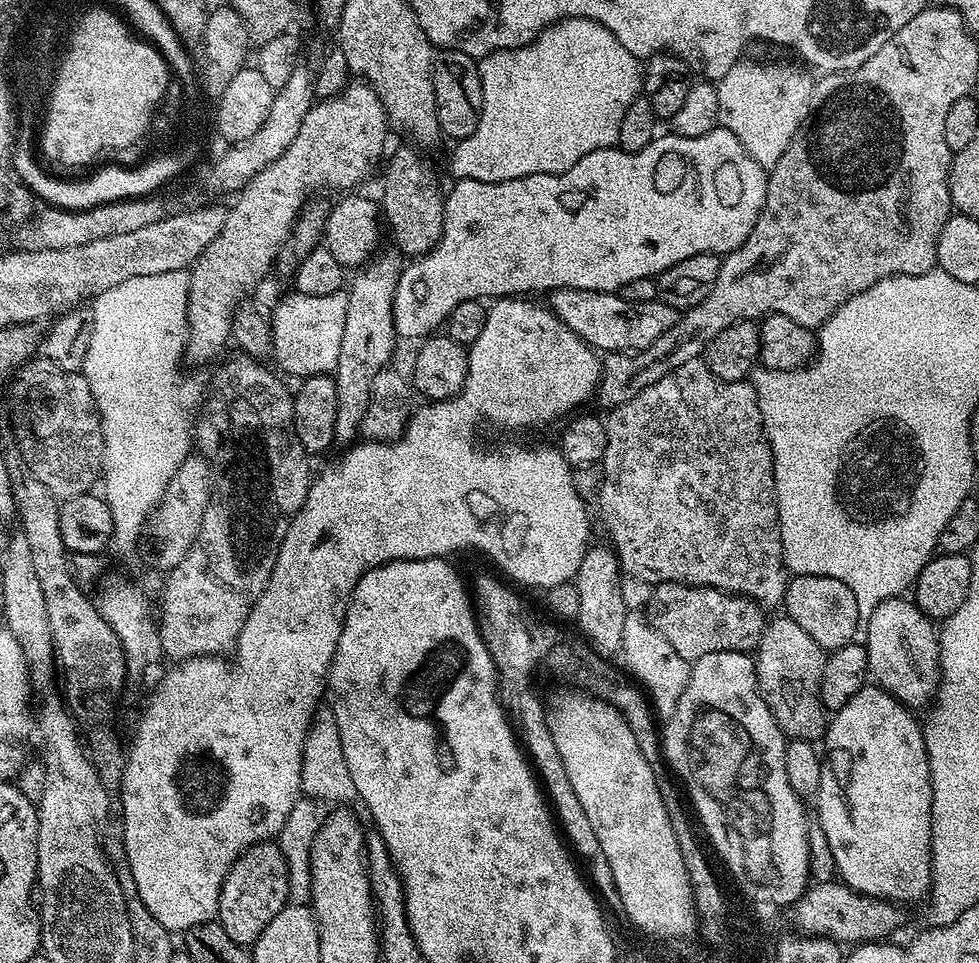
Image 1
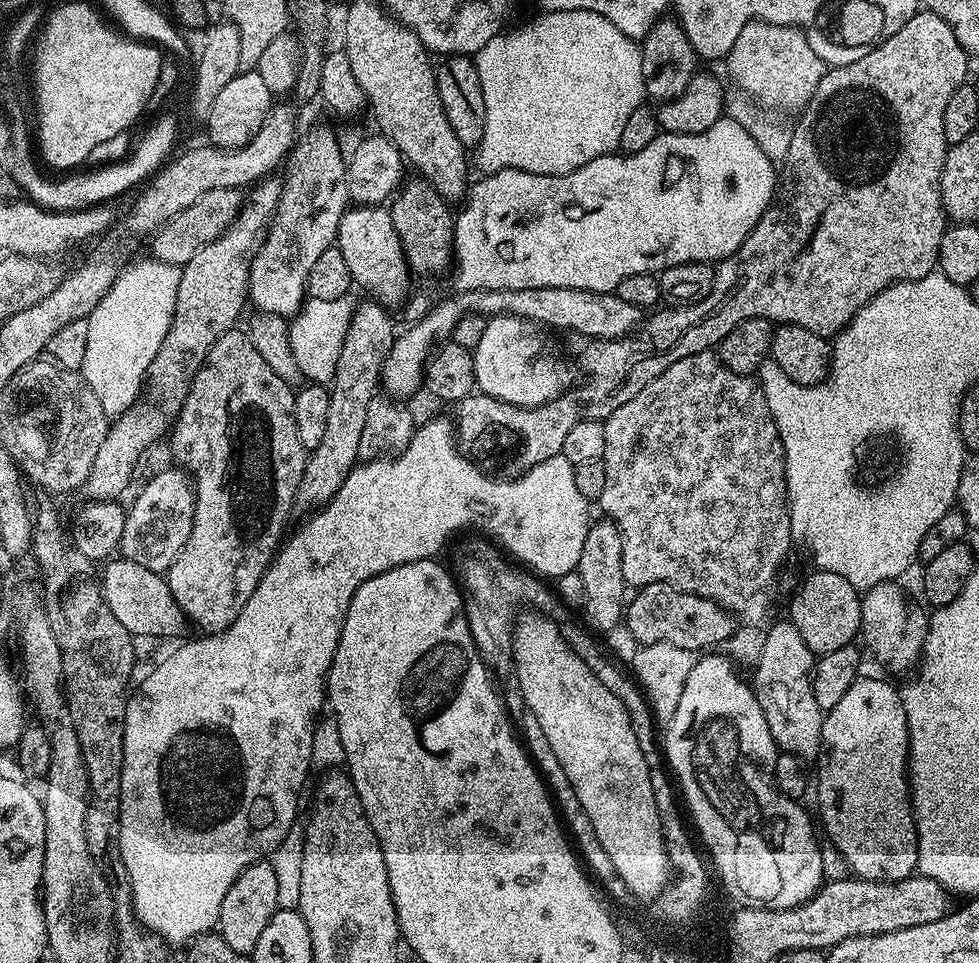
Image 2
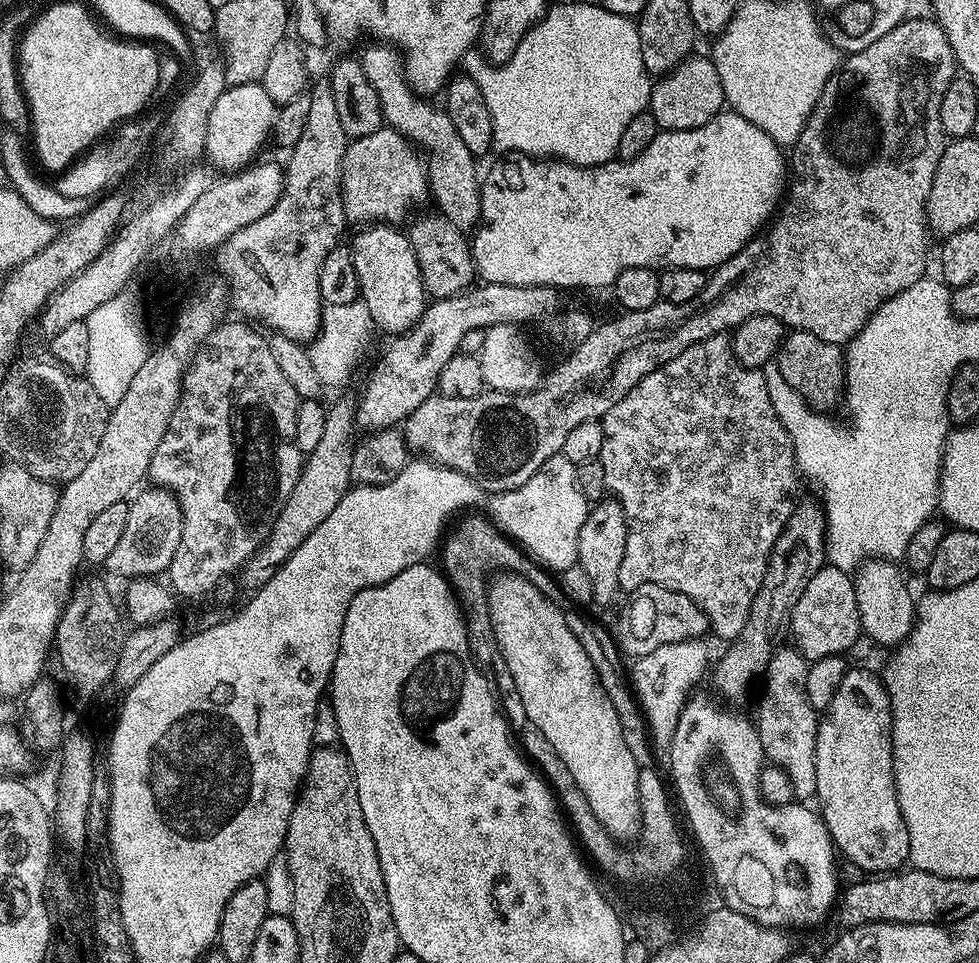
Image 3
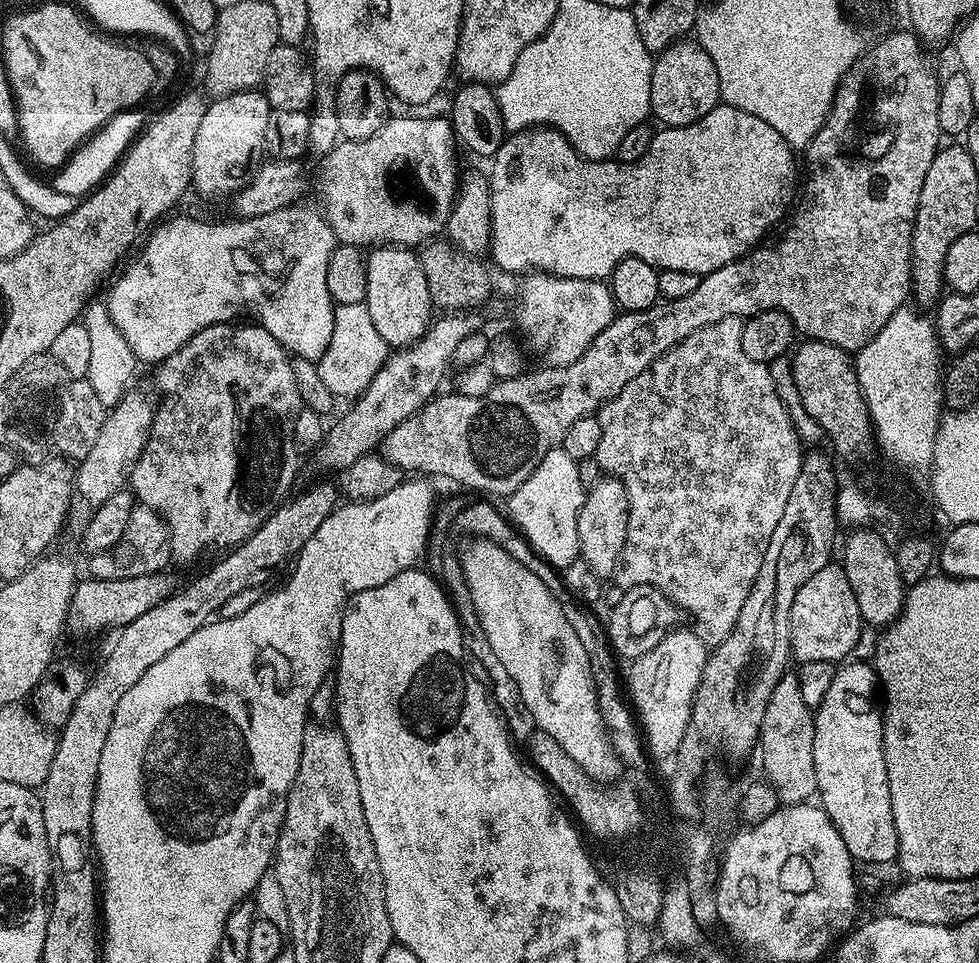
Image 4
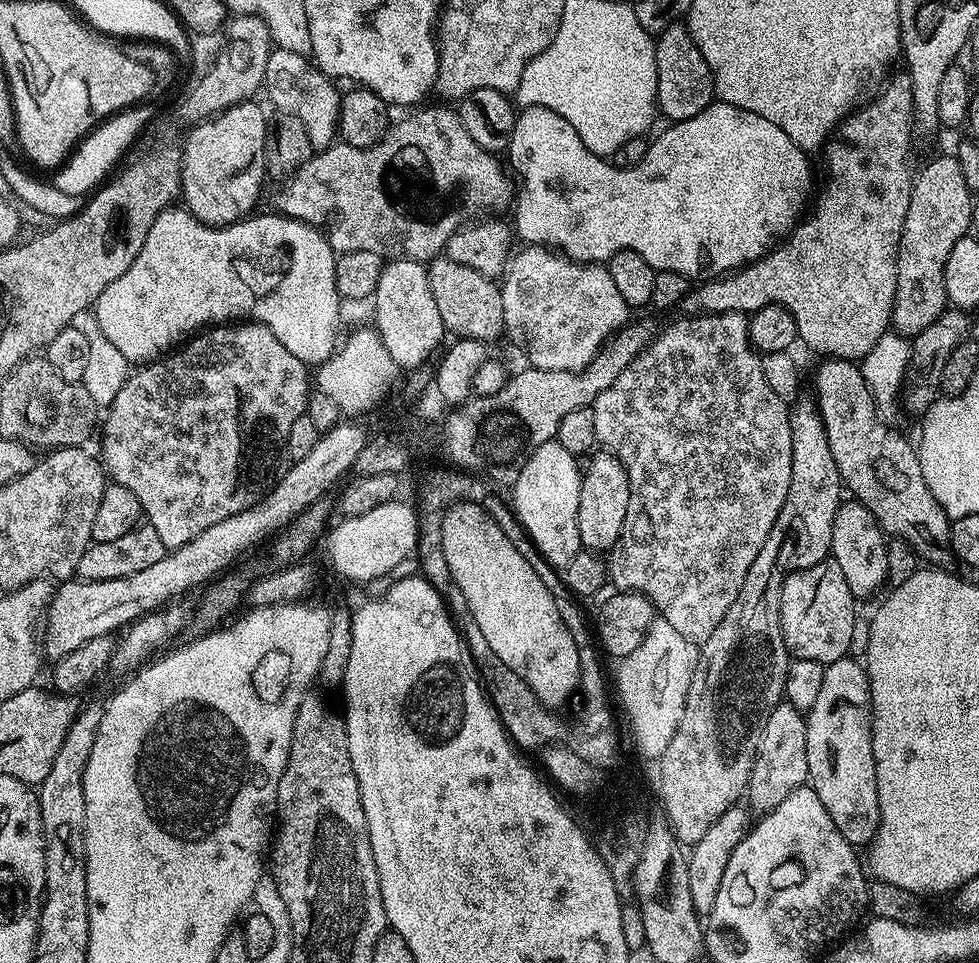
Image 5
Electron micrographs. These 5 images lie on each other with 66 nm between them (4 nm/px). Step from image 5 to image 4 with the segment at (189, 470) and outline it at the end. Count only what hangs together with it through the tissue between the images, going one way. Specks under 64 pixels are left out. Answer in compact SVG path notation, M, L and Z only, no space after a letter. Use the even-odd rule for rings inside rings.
M229 322L203 328L174 354L170 354L170 358L163 360L155 372L156 384L164 397L156 404L156 417L152 420L152 435L148 437L146 446L132 466L130 491L143 507L154 510L168 525L172 560L175 563L192 564L211 544L228 544L227 546L243 544L261 528L264 521L285 500L289 499L293 491L292 483L296 480L296 456L298 457L294 438L294 418L298 418L302 401L298 394L298 382L289 353L285 352L283 346L274 338L274 334L270 334L256 322Z

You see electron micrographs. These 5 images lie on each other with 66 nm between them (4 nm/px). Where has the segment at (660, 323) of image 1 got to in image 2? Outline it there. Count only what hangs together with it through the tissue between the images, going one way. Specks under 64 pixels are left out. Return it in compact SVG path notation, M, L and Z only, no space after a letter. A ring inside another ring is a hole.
M546 286L530 290L470 290L456 292L453 300L442 300L437 306L429 307L428 315L409 323L405 332L401 331L392 344L390 354L386 354L384 369L380 375L382 388L389 397L408 398L421 391L424 383L424 370L432 353L441 344L452 340L452 331L464 315L476 313L491 318L501 314L517 316L523 320L533 320L545 329L561 328L564 332L577 332L588 336L589 341L617 340L631 336L642 323L642 310L622 302L615 292L591 292L562 286Z

